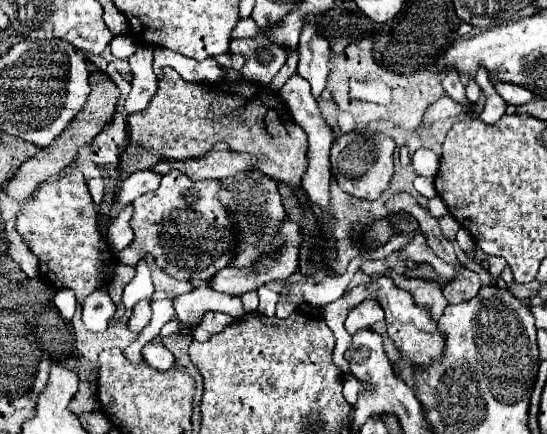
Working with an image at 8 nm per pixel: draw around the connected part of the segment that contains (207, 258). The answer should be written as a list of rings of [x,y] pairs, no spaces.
[[[170,170],[162,176],[156,190],[136,198],[132,228],[136,234],[134,242],[118,252],[122,264],[136,264],[142,254],[152,254],[156,264],[166,270],[176,280],[206,280],[210,282],[218,270],[232,262],[232,254],[238,246],[234,218],[220,202],[220,180],[200,180],[192,182],[186,174]]]

